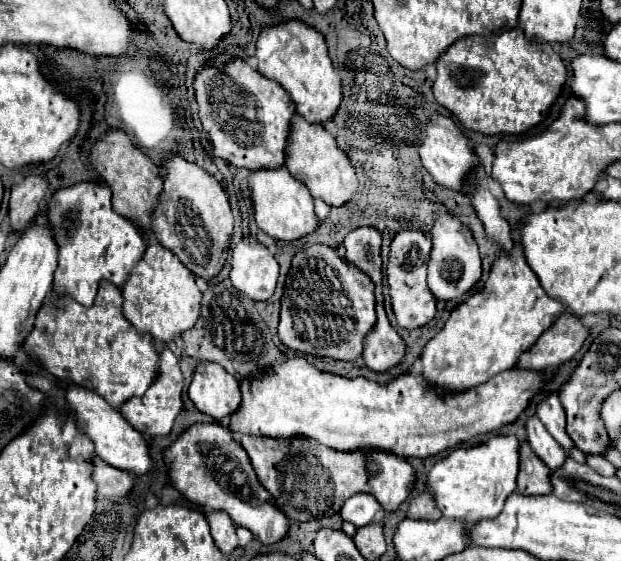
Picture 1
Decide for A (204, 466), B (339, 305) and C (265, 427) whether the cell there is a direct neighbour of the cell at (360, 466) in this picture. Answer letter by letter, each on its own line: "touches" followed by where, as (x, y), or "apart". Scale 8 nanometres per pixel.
A: touches (260, 482)
B: apart
C: touches (326, 445)

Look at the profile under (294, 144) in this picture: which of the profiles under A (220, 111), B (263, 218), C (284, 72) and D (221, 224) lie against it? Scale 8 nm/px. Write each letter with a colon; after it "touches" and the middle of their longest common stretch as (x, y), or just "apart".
A: touches (286, 139)
B: touches (299, 180)
C: touches (308, 120)
D: apart

